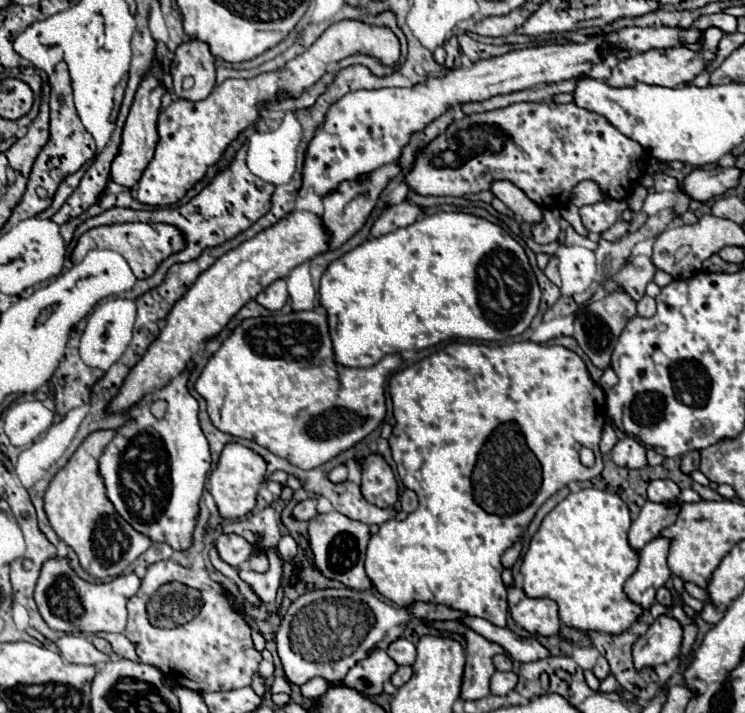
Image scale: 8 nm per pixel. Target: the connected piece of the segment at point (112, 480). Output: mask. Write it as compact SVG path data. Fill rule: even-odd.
M184 369L172 383L156 389L148 397L138 403L140 415L126 421L106 447L104 455L100 457L100 473L106 483L106 493L116 511L142 535L152 541L168 543L172 549L188 549L192 541L192 529L196 525L198 515L198 501L202 497L202 489L206 483L206 475L210 471L210 449L208 441L200 429L198 421L198 401L188 391L188 377L190 369ZM158 399L168 403L164 417L158 421L150 413L150 405Z

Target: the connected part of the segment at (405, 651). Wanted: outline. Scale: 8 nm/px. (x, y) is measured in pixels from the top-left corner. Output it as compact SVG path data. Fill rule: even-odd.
M404 637L396 639L396 641L388 647L386 653L388 653L398 665L414 665L414 661L416 661L416 647L414 647L414 643L410 643L410 641L404 639Z

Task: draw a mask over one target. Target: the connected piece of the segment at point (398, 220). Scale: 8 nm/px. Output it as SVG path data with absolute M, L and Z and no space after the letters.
M404 201L404 203L398 203L398 205L392 205L388 207L380 217L378 221L374 223L372 227L372 237L380 237L380 235L386 235L398 227L408 227L412 225L420 215L422 215L422 207L410 203L410 201Z

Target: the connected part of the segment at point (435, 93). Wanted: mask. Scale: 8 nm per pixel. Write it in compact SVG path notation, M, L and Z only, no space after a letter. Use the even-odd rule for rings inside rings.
M626 27L618 33L594 37L588 43L568 45L540 45L520 51L510 51L500 57L476 61L470 67L450 69L442 77L428 77L414 87L392 89L358 89L346 93L334 105L330 105L324 123L316 129L306 149L302 181L316 181L316 193L326 197L336 191L342 181L358 181L360 175L368 175L374 169L394 163L404 145L408 145L412 133L424 129L430 121L444 115L446 109L456 105L486 101L494 95L506 95L522 89L532 89L548 83L558 83L578 75L586 75L596 63L600 63L600 47L614 43L632 53L648 49L668 49L678 43L694 43L700 39L698 29L670 29L670 27Z

